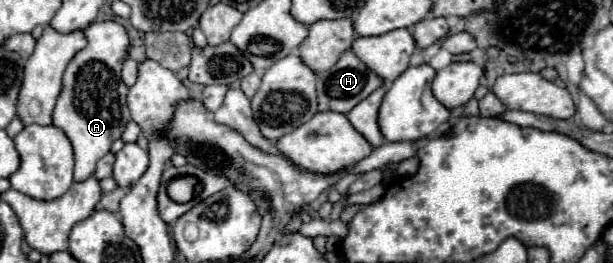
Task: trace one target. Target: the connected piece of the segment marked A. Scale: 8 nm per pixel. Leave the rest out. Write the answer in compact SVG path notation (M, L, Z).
M92 22L86 30L88 44L80 50L64 72L62 92L54 108L52 124L62 128L74 146L74 180L86 180L94 174L96 162L110 152L110 146L120 138L122 130L130 122L130 110L126 106L128 88L120 76L122 64L128 58L130 38L118 22Z

